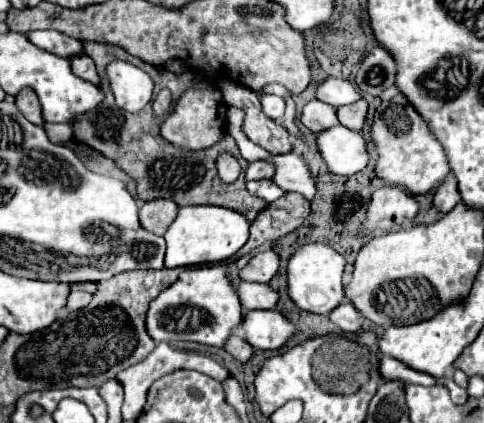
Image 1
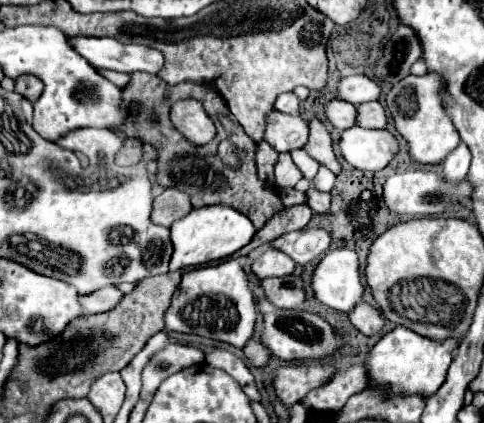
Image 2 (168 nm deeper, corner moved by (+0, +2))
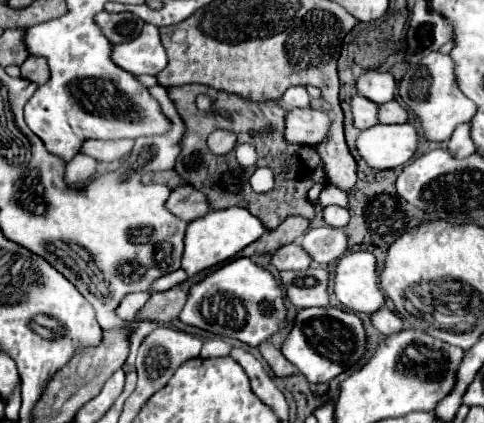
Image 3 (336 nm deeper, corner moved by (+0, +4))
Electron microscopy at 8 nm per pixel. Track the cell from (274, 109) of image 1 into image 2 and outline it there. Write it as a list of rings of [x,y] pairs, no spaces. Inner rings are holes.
[[[282,93],[282,95],[278,95],[278,99],[274,103],[274,109],[282,111],[282,113],[288,113],[288,115],[296,115],[298,105],[300,105],[300,101],[294,93]]]

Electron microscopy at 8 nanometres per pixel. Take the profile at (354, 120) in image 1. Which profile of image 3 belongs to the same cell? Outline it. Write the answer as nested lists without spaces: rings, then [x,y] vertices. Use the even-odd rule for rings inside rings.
[[[390,101],[378,107],[378,119],[380,123],[406,123],[408,111],[398,101]]]

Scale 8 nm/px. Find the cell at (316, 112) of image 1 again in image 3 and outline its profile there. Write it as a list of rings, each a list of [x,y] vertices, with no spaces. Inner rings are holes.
[[[354,95],[352,97],[352,115],[354,115],[354,125],[360,131],[370,129],[372,125],[378,123],[378,103],[374,103],[362,95]]]

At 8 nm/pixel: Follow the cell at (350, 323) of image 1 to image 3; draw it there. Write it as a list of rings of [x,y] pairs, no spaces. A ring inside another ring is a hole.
[[[380,309],[376,313],[370,315],[372,317],[372,325],[382,333],[382,335],[392,335],[392,333],[398,333],[404,329],[404,321],[402,317],[398,317],[394,311],[390,309]]]

